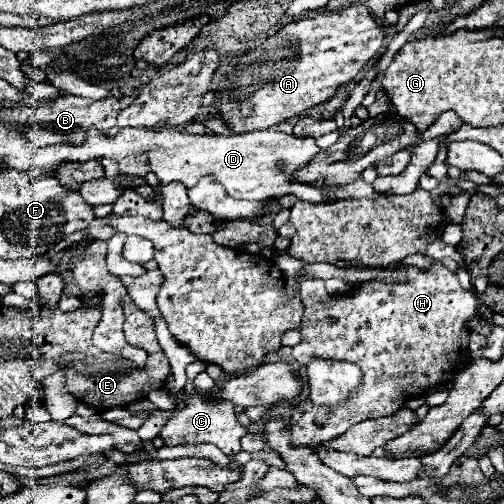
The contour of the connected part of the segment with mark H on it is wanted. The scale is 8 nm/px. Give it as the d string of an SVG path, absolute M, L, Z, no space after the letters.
M279 256L275 264L283 276L293 276L301 284L305 312L299 328L301 342L293 348L293 358L299 364L309 364L315 356L339 358L357 364L363 372L361 388L333 412L313 406L309 398L295 402L289 416L291 444L295 448L329 442L357 422L391 416L411 396L421 396L437 386L447 388L455 374L467 366L469 328L465 322L475 314L477 296L463 290L455 272L441 262L433 262L427 270L411 268L415 276L409 274L403 282L363 282L361 288L343 296L329 296L323 280L303 278L303 262L293 256Z

